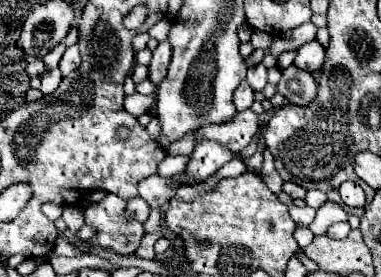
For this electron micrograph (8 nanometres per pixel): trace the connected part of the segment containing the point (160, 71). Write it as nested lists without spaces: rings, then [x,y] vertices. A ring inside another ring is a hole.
[[[161,41],[159,47],[153,51],[151,63],[149,63],[149,79],[153,81],[153,85],[159,85],[163,81],[163,77],[167,75],[171,63],[171,45],[169,41]]]

